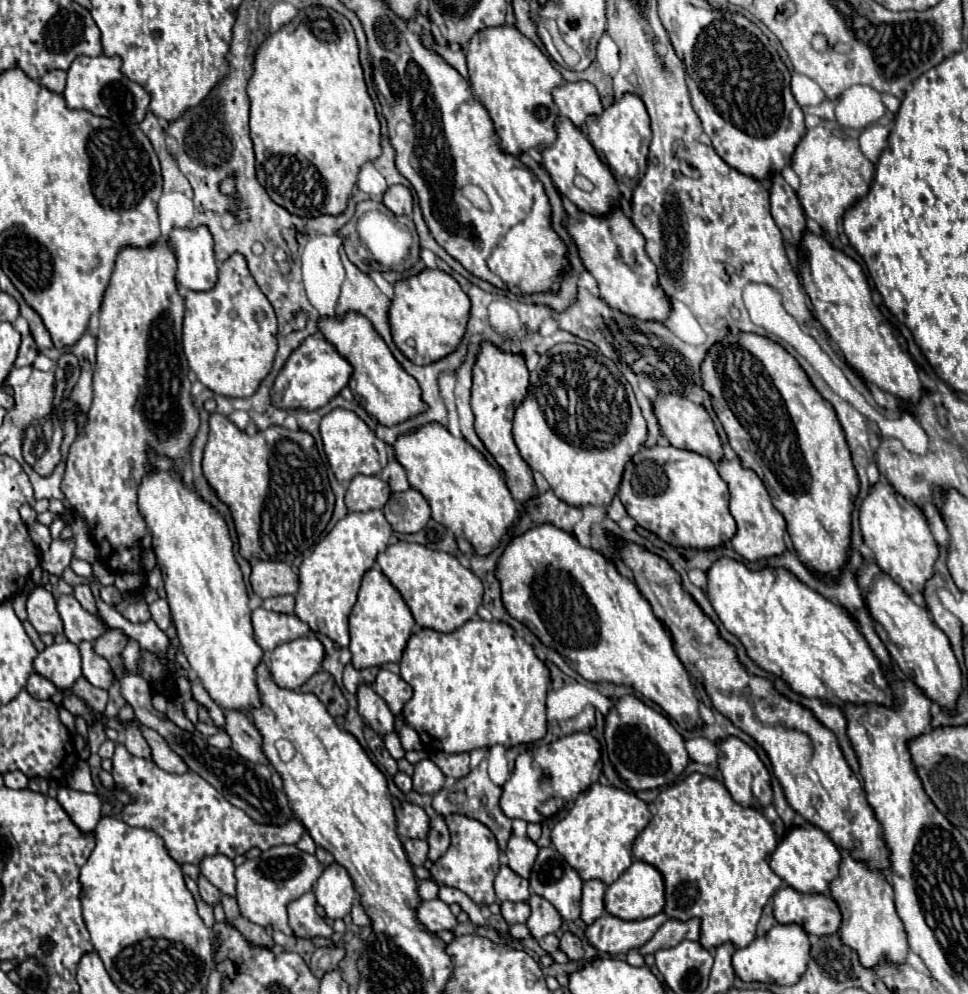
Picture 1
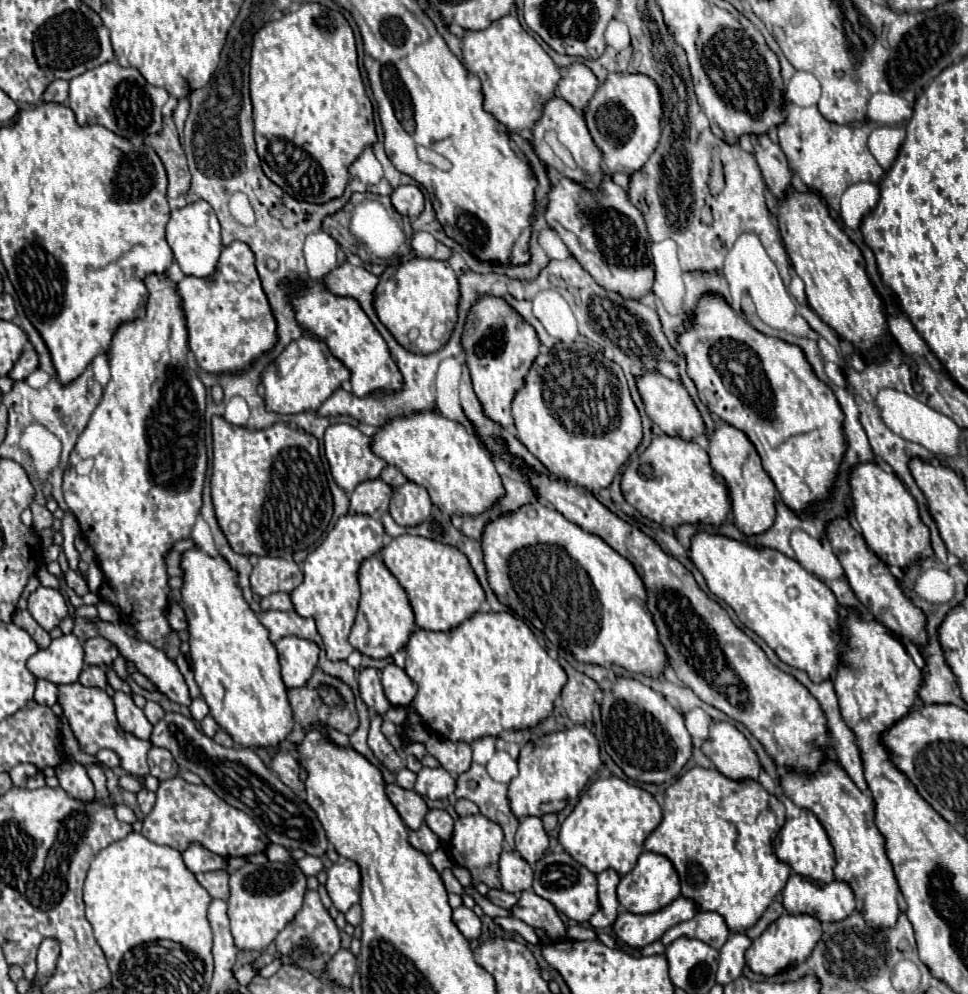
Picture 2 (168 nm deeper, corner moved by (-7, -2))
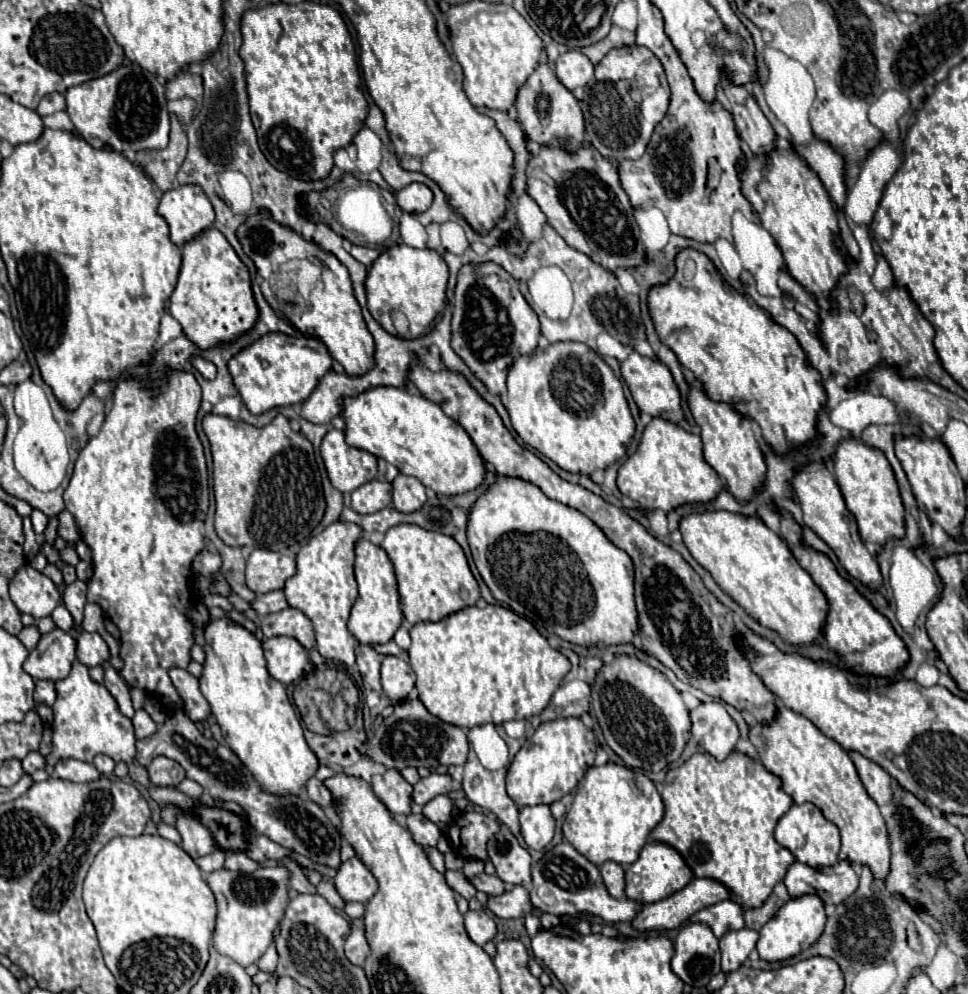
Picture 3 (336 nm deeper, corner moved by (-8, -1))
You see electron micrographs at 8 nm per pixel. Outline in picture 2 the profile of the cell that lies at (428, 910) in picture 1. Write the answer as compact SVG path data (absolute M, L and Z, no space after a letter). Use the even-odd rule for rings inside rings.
M464 905L452 911L452 921L456 923L458 931L466 937L466 939L478 939L480 937L480 919L474 915L472 909L466 909Z

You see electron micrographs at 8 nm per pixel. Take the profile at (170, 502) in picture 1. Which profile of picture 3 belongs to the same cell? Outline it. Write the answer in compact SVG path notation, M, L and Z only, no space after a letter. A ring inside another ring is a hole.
M229 618L213 620L205 630L205 640L207 644L203 650L207 658L203 664L201 692L211 704L211 712L221 726L227 746L239 756L239 760L251 772L251 776L255 778L255 782L261 786L263 792L269 792L275 796L303 794L307 790L307 780L313 778L319 768L319 760L303 738L301 722L297 718L295 708L289 702L285 686L281 682L275 682L275 678L267 674L261 642L255 638L255 634L251 634L247 628L233 624Z

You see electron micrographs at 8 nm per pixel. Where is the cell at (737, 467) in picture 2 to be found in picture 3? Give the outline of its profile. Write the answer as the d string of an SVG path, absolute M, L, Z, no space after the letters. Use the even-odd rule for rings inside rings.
M693 384L689 386L687 404L689 404L689 410L691 410L695 422L701 428L705 460L727 482L729 492L739 502L749 502L753 498L755 490L765 480L765 472L767 472L765 458L763 458L763 450L761 450L761 444L757 442L757 438L753 434L751 420L745 418L741 412L737 412L733 408L733 404L715 402L715 400L707 398L707 394L703 392L703 388L693 386Z

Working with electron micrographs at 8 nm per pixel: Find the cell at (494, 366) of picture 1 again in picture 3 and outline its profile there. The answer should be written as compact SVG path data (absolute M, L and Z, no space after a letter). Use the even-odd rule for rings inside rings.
M469 262L463 264L457 276L455 300L453 300L453 320L451 320L453 350L465 360L465 364L477 374L479 380L489 388L491 394L503 396L507 392L505 378L509 364L519 358L519 354L531 354L537 348L539 340L539 318L533 308L527 304L519 290L519 282L499 264L495 262Z

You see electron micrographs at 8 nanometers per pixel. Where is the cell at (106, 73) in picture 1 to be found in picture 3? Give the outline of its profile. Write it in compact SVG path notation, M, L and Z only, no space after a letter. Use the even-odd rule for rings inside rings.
M137 64L119 66L103 78L69 88L65 102L75 132L97 150L109 148L113 152L123 152L125 148L131 148L139 152L163 150L167 146L169 112L163 84Z

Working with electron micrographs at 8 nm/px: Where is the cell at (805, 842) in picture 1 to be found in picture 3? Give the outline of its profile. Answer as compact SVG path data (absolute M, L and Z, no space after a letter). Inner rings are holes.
M805 802L805 804L793 804L777 822L777 828L775 828L775 840L781 844L781 846L787 846L793 856L807 864L807 866L815 866L815 868L823 868L823 866L833 866L839 858L839 846L841 846L841 838L839 838L839 828L829 822L823 812Z

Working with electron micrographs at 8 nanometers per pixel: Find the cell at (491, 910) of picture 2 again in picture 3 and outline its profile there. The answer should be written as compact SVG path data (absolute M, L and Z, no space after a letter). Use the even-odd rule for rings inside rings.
M445 870L445 882L453 888L453 890L457 890L463 898L471 898L471 884L467 882L467 878L463 876L463 872L453 872L453 870Z

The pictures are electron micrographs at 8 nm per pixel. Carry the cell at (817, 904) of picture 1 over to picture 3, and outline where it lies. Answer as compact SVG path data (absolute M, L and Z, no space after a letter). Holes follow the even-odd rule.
M795 860L783 882L793 898L817 894L825 904L839 904L857 890L859 876L847 860L839 860L827 868L811 868Z

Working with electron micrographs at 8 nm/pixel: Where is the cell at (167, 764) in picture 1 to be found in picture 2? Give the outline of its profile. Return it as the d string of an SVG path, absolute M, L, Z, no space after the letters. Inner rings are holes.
M116 691L114 693L114 705L116 705L116 717L120 727L126 733L132 733L138 739L150 741L150 733L152 733L152 723L144 717L142 709L138 709L132 701L130 695L126 695L124 691Z

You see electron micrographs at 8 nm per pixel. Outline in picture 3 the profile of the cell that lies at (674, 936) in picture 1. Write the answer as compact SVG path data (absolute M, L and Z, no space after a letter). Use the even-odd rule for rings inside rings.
M723 900L713 906L707 906L701 912L697 912L691 920L707 922L717 938L721 938L729 930L741 930L745 926L743 908L733 900Z

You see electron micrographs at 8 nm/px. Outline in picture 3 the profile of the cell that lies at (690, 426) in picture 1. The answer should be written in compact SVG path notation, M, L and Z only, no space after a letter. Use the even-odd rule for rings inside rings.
M631 352L623 362L621 362L621 376L625 380L625 384L631 390L631 396L635 400L635 404L639 406L641 412L647 412L649 416L661 416L667 418L669 422L679 422L683 420L683 410L681 410L681 398L679 398L679 390L673 382L671 372L667 370L667 366L663 366L659 360L651 360L645 358L637 352Z

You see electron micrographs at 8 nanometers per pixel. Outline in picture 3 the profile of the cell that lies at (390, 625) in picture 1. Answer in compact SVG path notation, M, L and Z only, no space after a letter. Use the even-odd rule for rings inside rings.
M359 538L355 544L355 578L359 584L359 596L351 608L351 616L347 622L351 634L361 644L381 644L391 640L403 622L397 580L387 552L367 538Z

